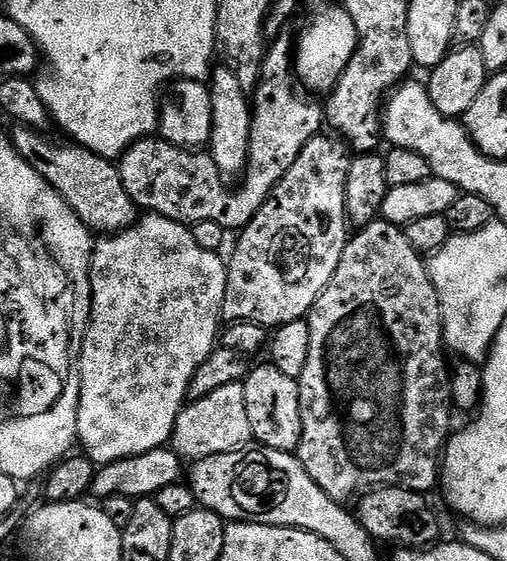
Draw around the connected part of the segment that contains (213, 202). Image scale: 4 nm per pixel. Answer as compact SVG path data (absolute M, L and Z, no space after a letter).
M281 37L264 52L260 82L256 84L251 104L252 132L248 169L242 179L244 187L233 189L225 183L211 154L175 147L165 139L149 137L133 144L118 160L126 193L130 193L137 208L172 219L175 223L191 225L198 221L214 221L225 229L247 227L282 177L290 173L290 165L298 161L298 153L302 153L302 149L306 149L309 141L321 134L325 126L325 108L307 97L312 98L298 82L294 70L293 40Z

